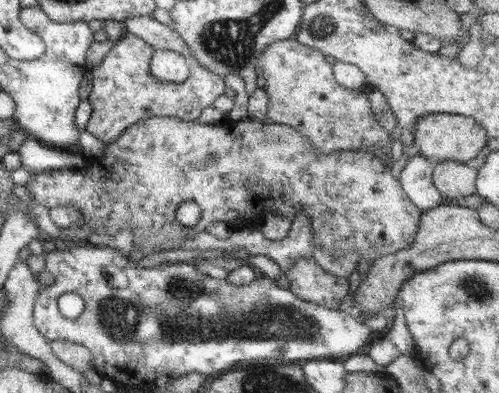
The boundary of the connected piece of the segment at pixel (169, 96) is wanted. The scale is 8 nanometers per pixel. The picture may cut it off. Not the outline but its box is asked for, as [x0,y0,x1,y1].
[86,35,227,143]

